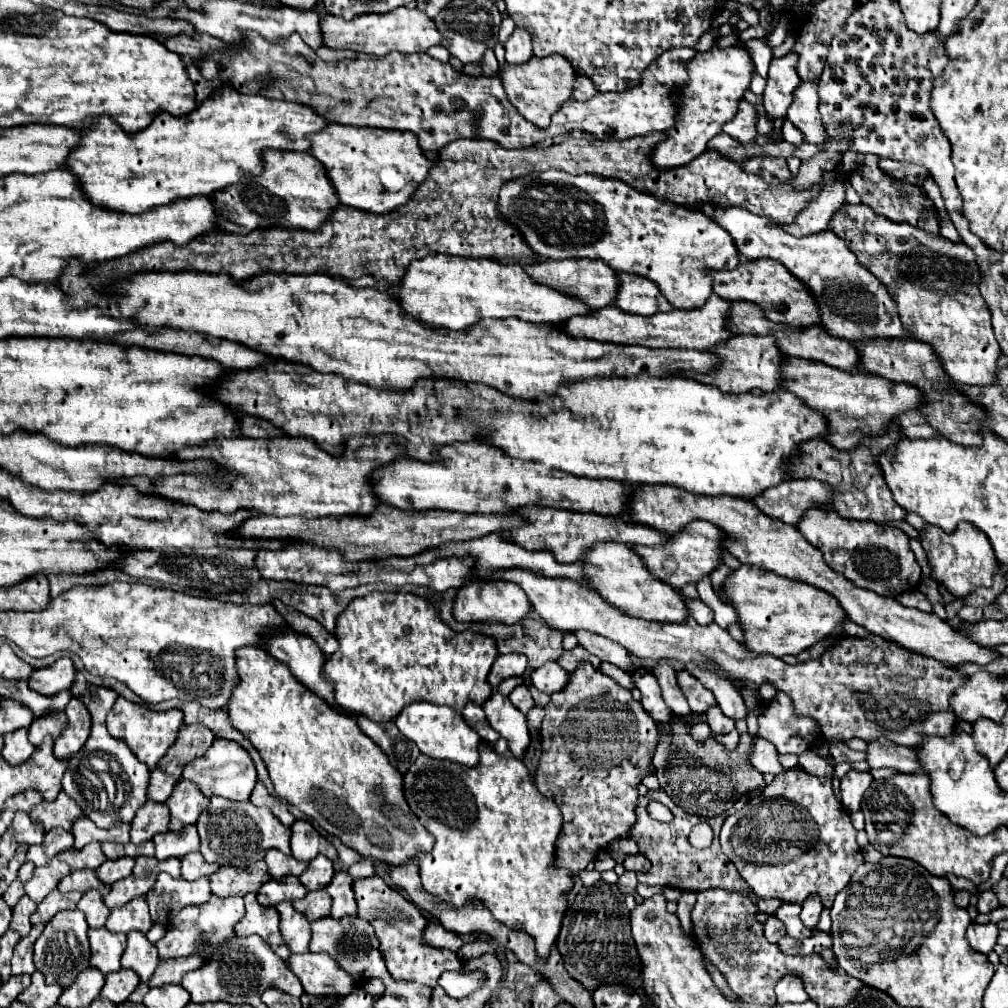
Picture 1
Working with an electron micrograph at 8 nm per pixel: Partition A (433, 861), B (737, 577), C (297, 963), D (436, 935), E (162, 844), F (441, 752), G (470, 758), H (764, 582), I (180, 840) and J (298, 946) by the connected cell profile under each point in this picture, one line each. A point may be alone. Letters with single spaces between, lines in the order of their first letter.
A
B H
C
D
E I
F G
J

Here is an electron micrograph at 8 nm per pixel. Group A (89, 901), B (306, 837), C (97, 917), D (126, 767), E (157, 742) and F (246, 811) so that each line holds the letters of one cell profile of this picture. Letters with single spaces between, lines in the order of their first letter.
A C
B
D
E
F

